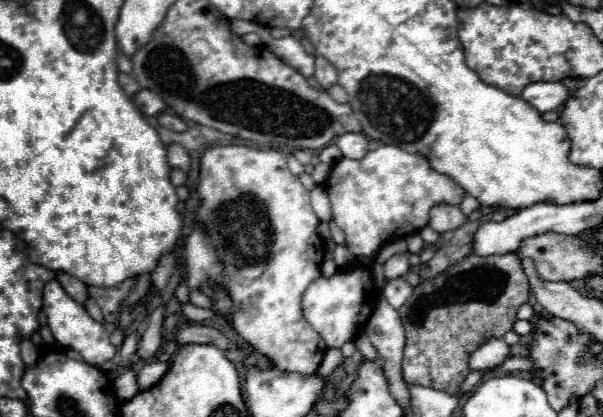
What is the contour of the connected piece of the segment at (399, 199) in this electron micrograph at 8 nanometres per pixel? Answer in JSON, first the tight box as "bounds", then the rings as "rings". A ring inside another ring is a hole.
{"bounds":[323,145,465,257],"rings":[[[381,145],[363,159],[339,159],[323,183],[333,203],[333,221],[347,235],[349,251],[359,257],[373,253],[389,239],[399,237],[399,229],[409,225],[409,235],[427,225],[433,205],[459,205],[465,191],[447,175],[431,169],[421,153],[407,153],[393,145]]]}

